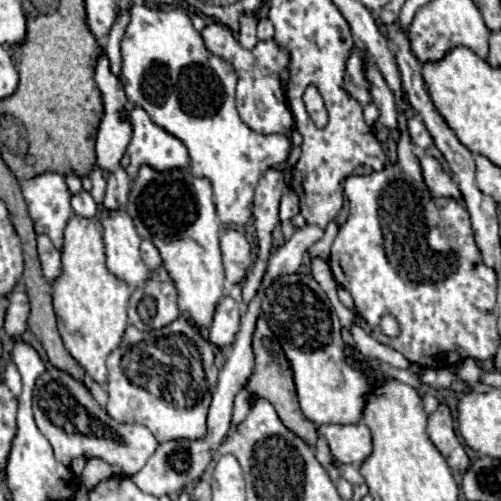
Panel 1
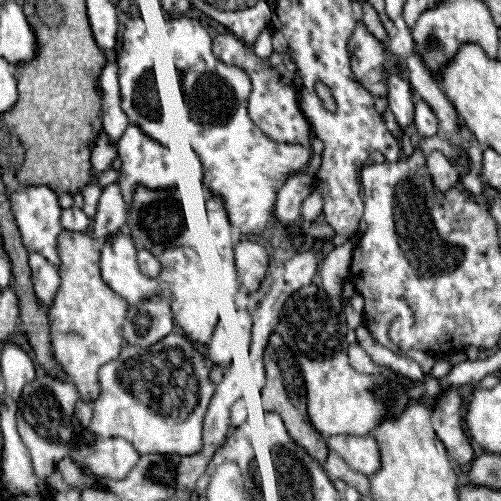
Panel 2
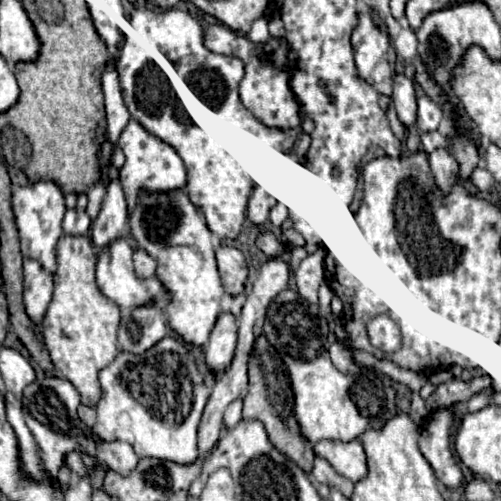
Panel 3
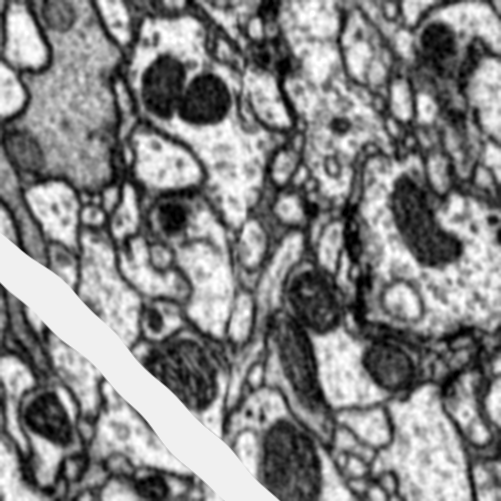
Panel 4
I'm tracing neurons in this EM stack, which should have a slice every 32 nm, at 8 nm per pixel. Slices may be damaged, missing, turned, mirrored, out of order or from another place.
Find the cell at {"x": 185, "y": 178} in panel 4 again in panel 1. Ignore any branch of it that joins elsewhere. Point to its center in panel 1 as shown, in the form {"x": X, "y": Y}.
{"x": 151, "y": 145}

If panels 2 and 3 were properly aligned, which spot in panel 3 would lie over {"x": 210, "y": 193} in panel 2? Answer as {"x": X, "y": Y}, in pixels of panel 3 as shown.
{"x": 190, "y": 195}

